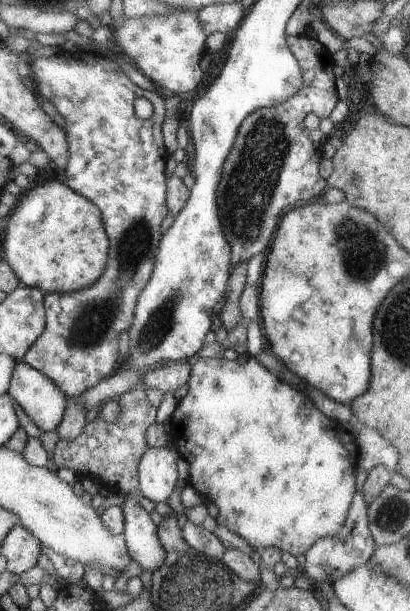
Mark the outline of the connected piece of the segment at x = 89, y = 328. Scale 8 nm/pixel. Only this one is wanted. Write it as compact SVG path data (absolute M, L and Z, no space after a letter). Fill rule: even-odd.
M97 51L58 52L52 56L35 58L30 67L34 72L30 85L34 90L38 90L42 99L56 106L58 114L66 122L70 152L68 164L63 170L66 184L100 210L102 224L110 243L104 272L90 288L44 295L44 332L21 358L22 362L52 380L71 399L81 396L88 388L96 386L123 367L122 356L118 353L118 336L134 324L136 298L152 276L154 260L162 240L160 226L168 214L168 178L164 174L166 148L162 142L163 134L160 132L160 126L166 122L166 106L162 96L132 83L117 61ZM138 96L147 97L154 104L150 120L140 120L134 114L134 100L138 99Z

